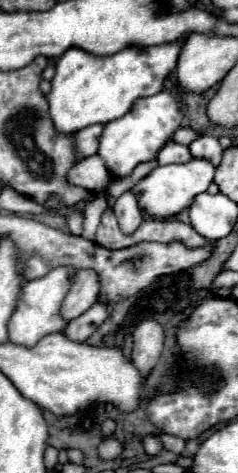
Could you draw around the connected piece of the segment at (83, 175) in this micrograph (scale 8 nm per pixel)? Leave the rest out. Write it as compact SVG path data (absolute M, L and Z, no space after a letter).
M92 155L68 171L68 181L72 181L72 185L80 185L94 193L100 193L108 189L108 185L112 183L112 175L104 159L100 155Z

